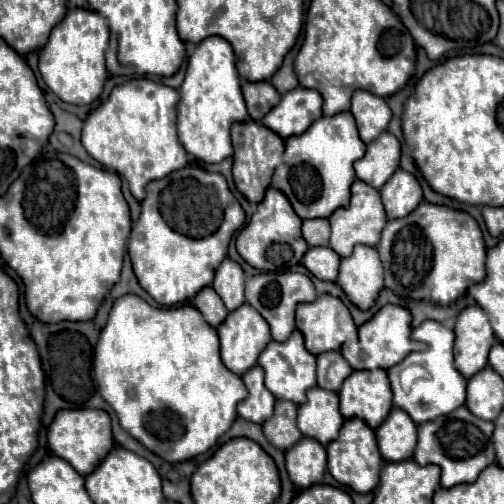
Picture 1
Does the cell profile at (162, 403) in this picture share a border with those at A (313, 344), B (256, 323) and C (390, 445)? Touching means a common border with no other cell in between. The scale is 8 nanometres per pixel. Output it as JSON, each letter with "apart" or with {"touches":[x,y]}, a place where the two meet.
{"A":"apart","B":{"touches":[221,359]},"C":"apart"}

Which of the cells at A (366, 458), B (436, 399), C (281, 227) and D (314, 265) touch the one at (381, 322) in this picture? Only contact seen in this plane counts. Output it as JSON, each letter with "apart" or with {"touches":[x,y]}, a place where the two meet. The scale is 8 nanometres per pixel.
{"A":"apart","B":{"touches":[403,358]},"C":"apart","D":"apart"}

